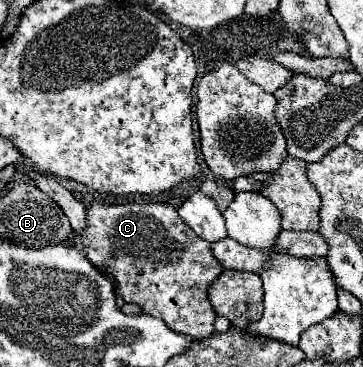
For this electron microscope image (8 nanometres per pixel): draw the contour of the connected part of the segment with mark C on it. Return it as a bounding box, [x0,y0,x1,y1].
[72,203,222,339]

